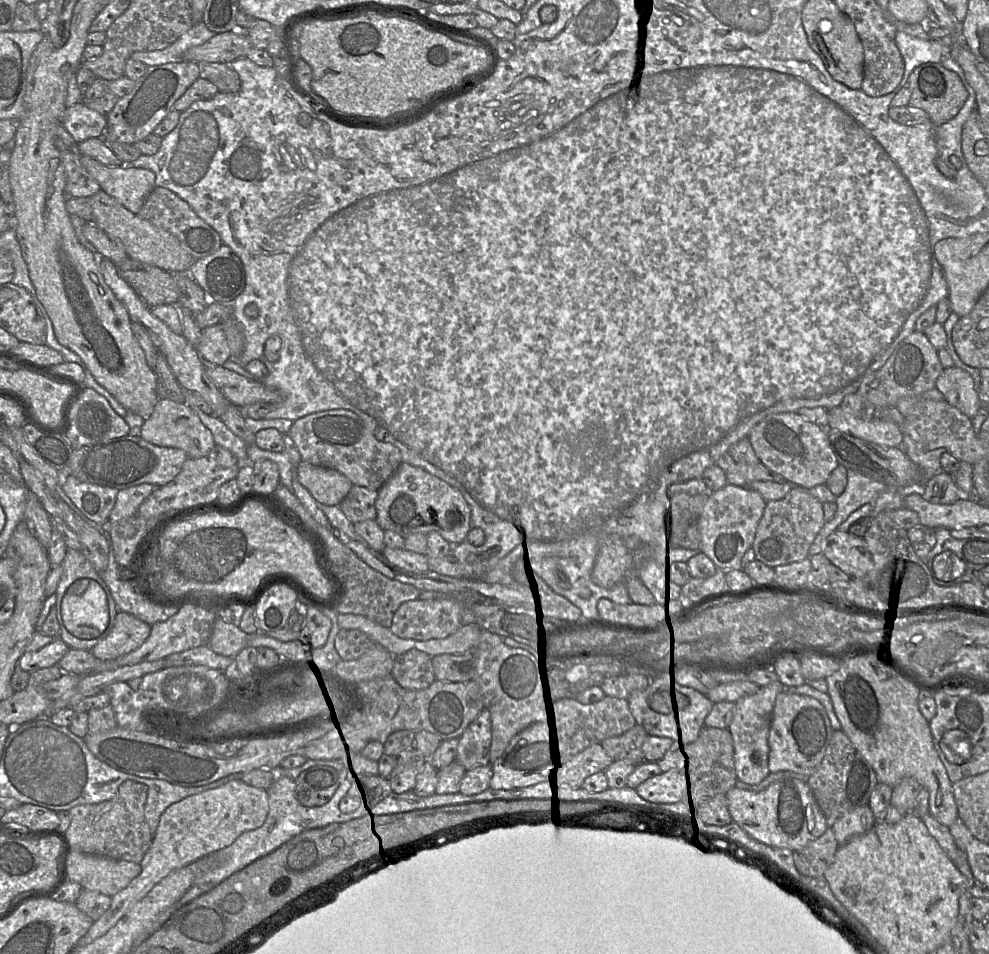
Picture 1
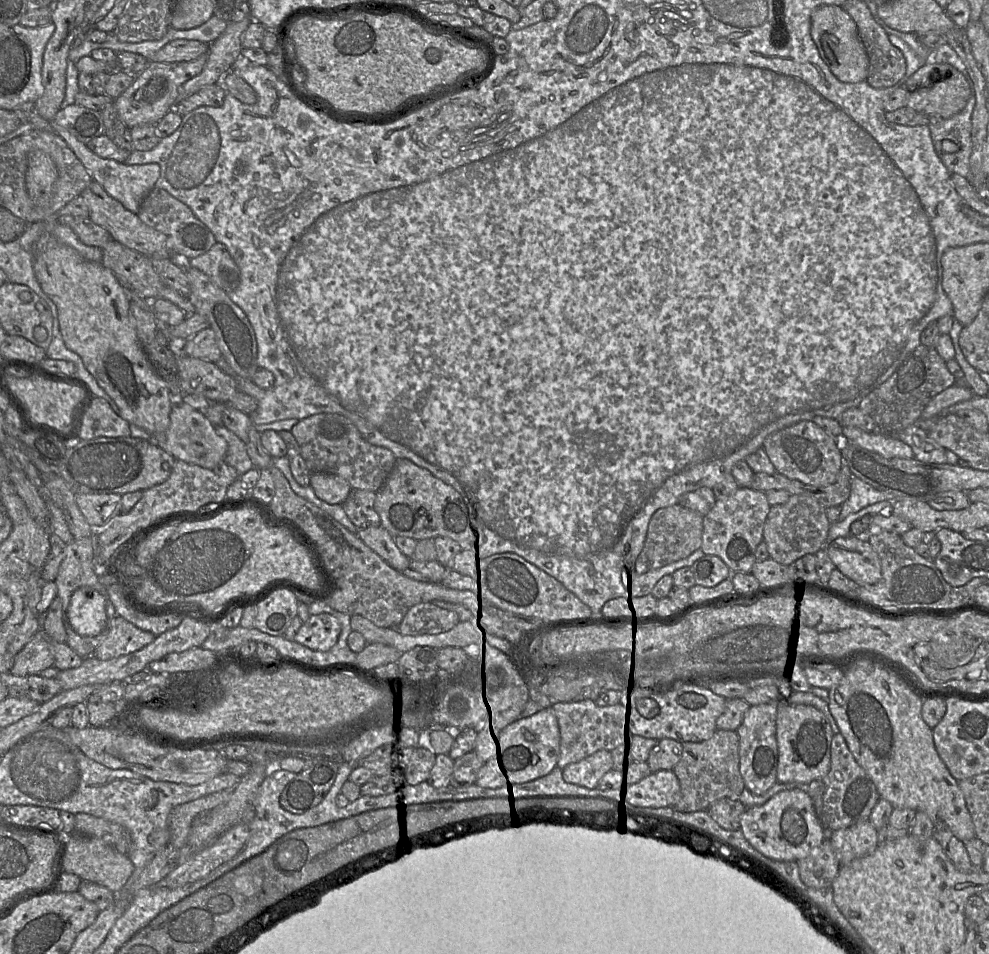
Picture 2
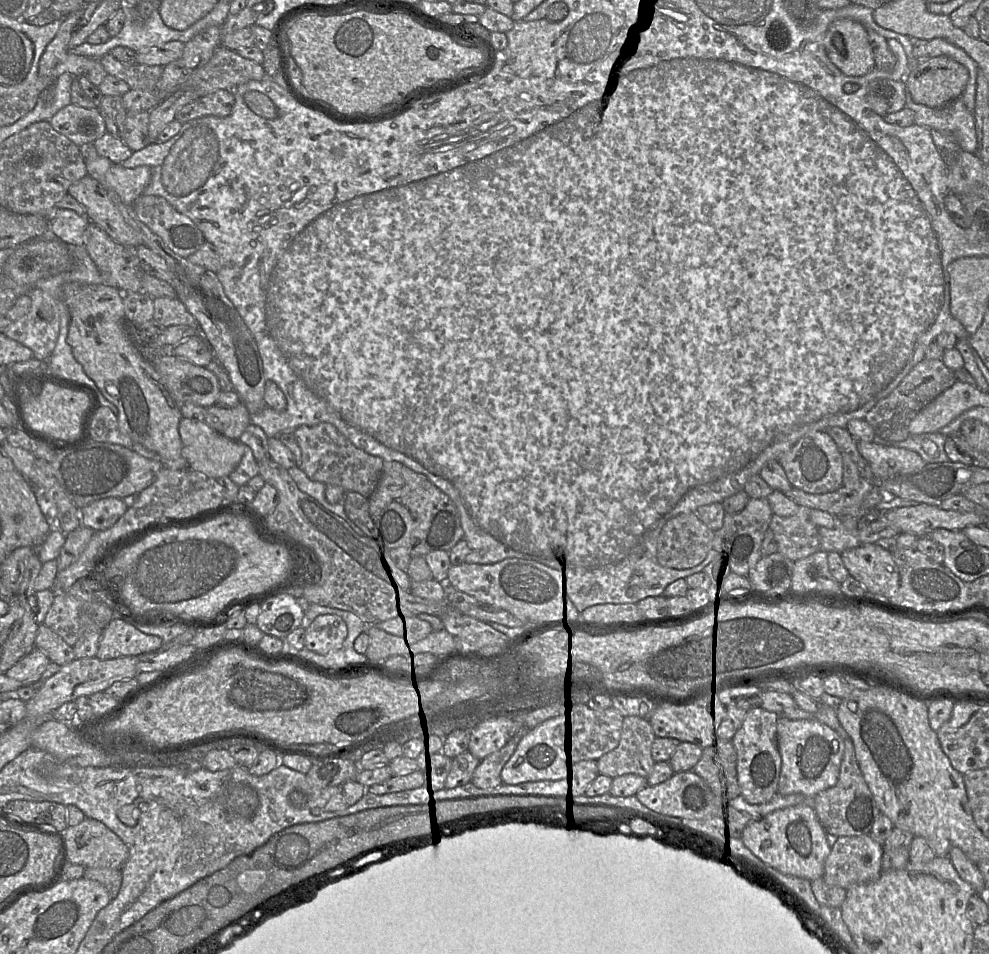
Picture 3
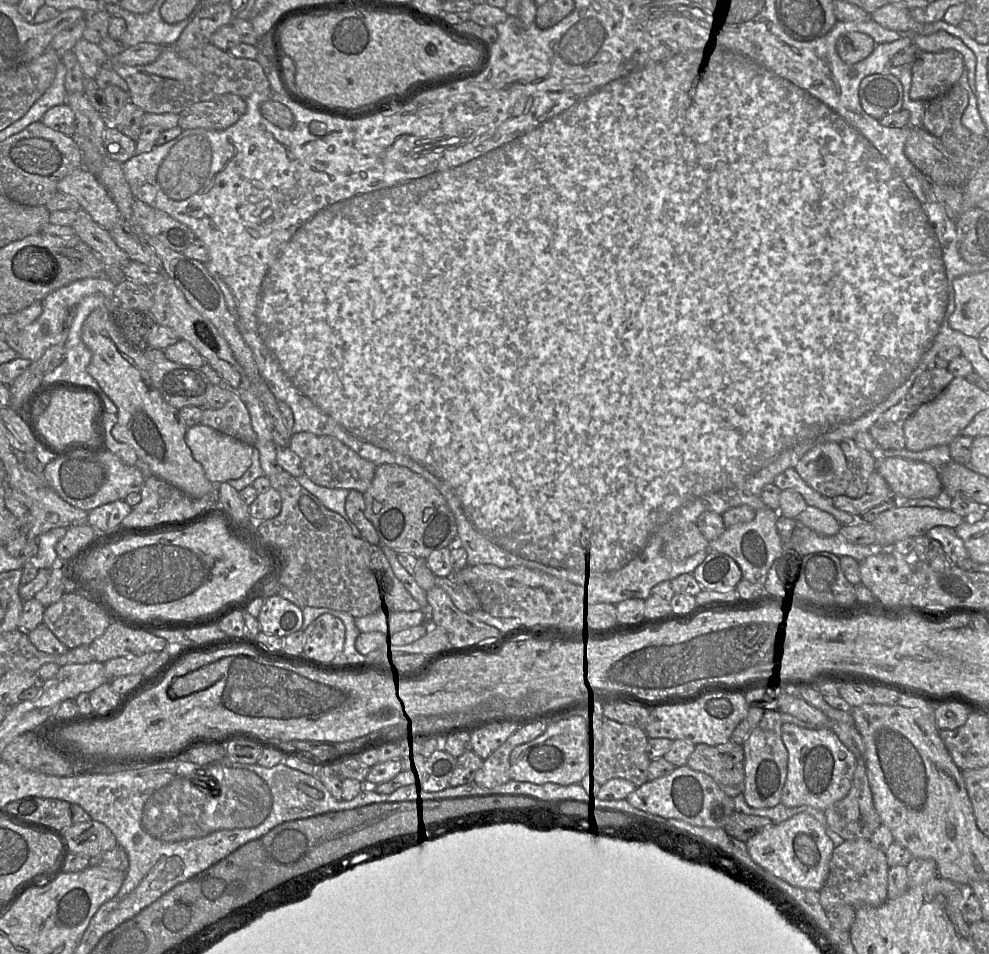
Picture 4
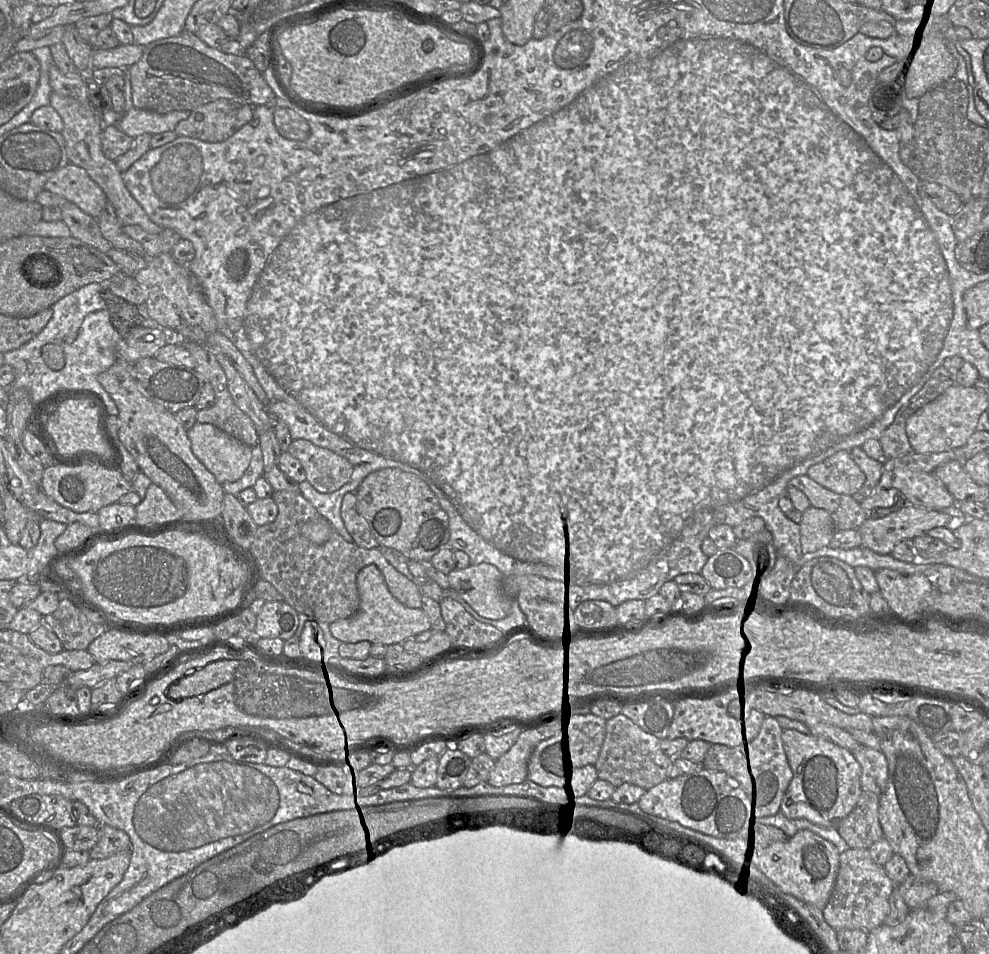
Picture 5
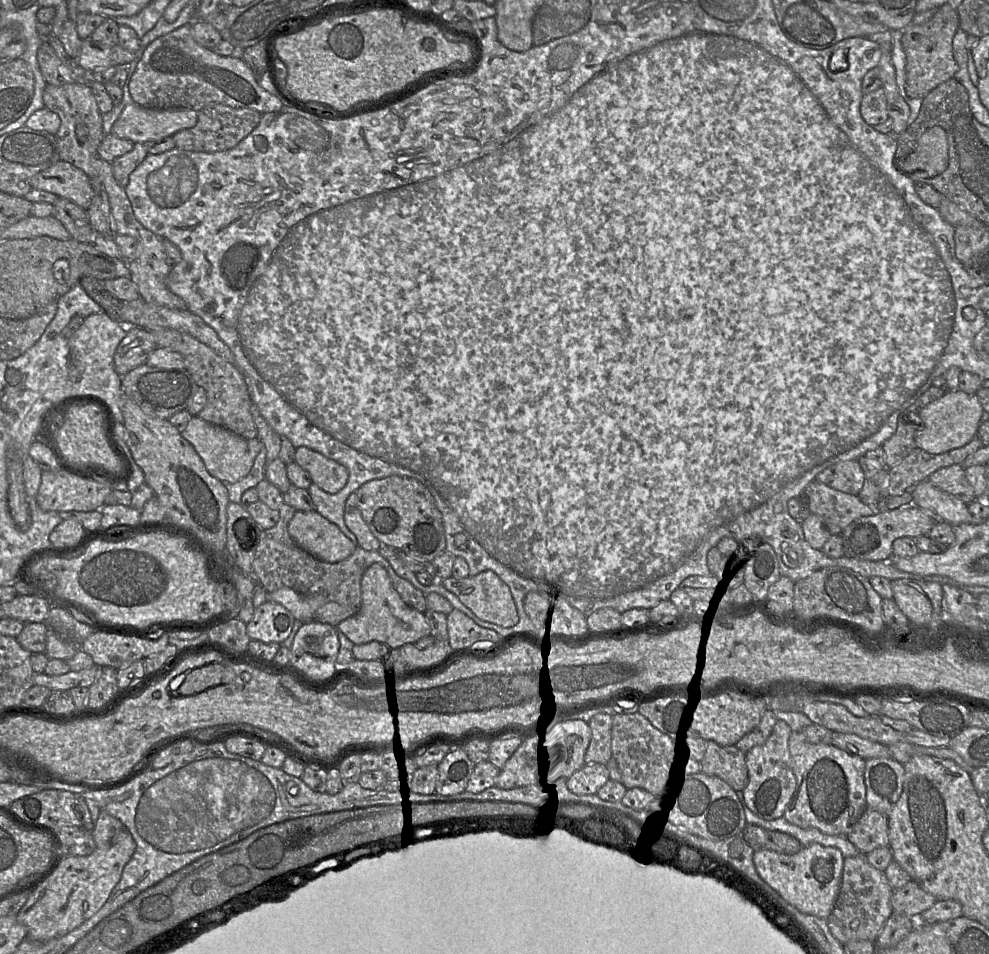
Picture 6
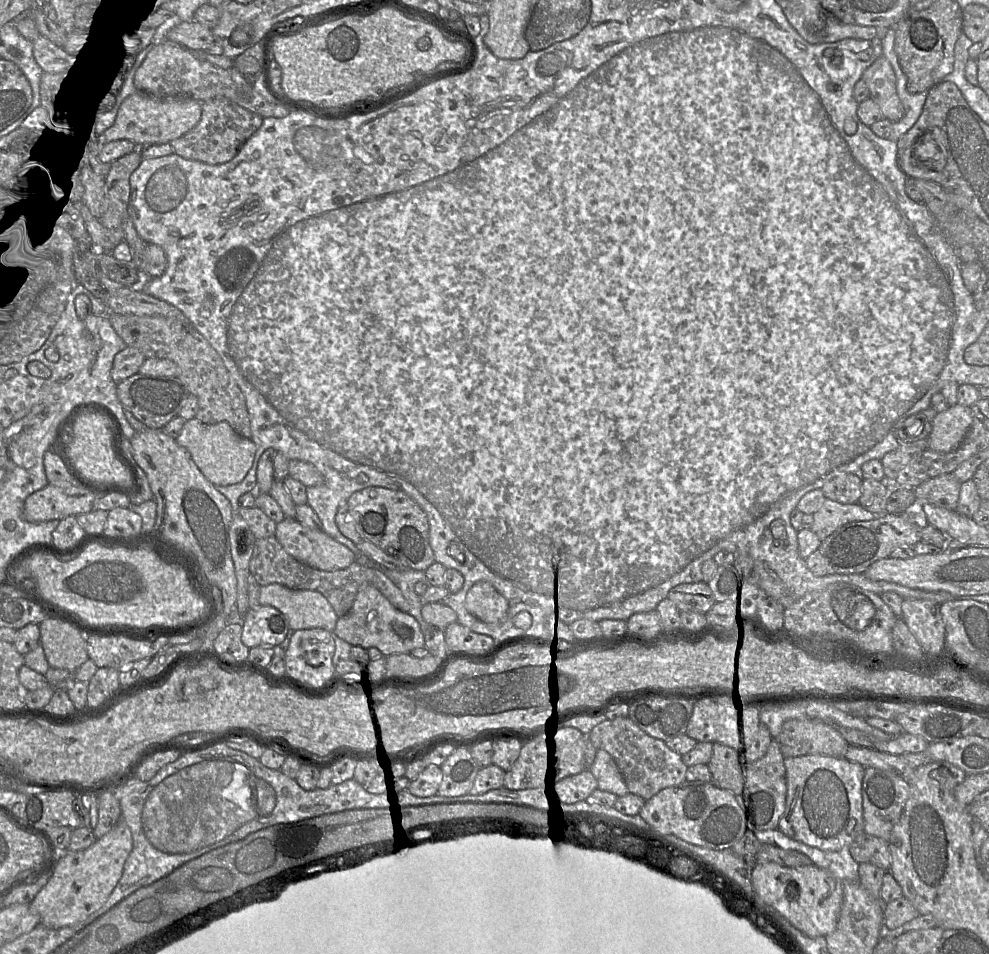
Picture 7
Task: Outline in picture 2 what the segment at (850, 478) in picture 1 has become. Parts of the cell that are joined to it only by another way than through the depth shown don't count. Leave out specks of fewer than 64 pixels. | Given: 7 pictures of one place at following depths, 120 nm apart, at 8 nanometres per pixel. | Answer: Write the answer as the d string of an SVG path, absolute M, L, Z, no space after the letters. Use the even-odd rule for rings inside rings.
M857 477L850 480L850 495L840 506L838 521L842 521L849 514L858 512L862 508L880 501L894 502L896 498L886 492L879 491Z

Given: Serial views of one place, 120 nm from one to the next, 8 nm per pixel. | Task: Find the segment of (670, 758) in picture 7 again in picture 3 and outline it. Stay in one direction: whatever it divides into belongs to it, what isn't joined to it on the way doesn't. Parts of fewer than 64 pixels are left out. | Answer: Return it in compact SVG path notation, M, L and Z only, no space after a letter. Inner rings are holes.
M624 717L618 746L597 760L599 774L611 778L636 774L647 778L655 764L651 754L655 738L648 719Z

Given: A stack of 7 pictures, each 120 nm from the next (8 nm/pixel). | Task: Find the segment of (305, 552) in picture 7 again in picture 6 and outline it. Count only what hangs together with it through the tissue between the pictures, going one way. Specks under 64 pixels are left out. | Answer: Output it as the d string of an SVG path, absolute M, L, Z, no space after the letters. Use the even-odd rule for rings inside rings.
M316 510L296 511L289 522L288 532L297 546L328 563L347 559L356 548L337 525Z

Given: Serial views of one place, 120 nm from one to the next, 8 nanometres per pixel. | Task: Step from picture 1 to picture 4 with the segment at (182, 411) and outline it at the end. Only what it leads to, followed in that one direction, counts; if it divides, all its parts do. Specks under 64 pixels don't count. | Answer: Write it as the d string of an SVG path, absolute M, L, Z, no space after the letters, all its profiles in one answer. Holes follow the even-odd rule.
M198 424L189 427L185 433L185 442L193 458L202 465L207 479L214 485L240 478L251 465L253 446L221 434L209 426Z

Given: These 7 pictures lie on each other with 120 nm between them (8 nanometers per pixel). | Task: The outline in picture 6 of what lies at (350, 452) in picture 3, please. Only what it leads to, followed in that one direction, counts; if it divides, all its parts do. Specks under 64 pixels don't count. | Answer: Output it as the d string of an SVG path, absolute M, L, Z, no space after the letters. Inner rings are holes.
M308 447L296 448L294 461L309 473L312 483L329 494L347 484L349 473L345 466Z

